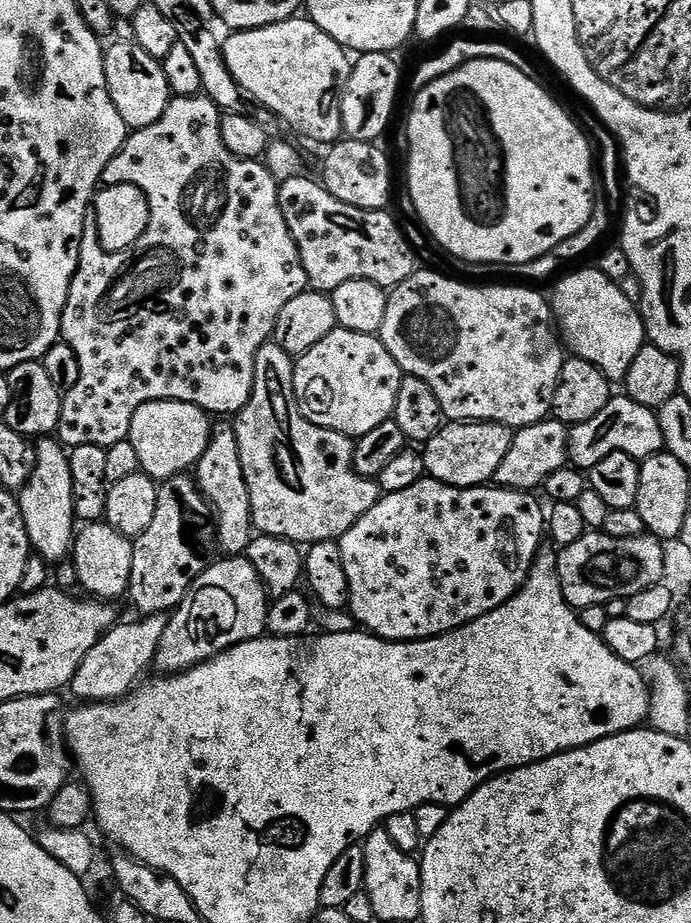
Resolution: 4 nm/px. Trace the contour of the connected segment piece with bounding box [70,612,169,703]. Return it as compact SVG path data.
M159 612L136 619L140 620L117 623L83 658L82 666L75 672L70 685L71 692L82 698L81 701L101 703L120 699L132 690L145 668L151 667L155 661L158 644L166 632L166 626L169 625L169 613Z

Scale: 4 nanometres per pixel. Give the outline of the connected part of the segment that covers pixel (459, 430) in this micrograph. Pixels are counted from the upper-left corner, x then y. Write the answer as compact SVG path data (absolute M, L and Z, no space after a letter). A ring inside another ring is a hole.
M448 422L434 438L423 445L424 471L431 479L455 488L479 488L487 485L498 470L506 450L512 445L513 429L504 424Z

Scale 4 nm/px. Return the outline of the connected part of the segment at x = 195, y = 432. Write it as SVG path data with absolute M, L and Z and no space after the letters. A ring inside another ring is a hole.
M159 400L138 406L128 427L128 441L138 453L140 471L152 480L163 482L195 469L212 436L213 427L209 413L198 406L177 400Z

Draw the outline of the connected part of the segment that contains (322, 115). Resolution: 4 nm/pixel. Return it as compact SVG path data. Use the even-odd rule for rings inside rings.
M307 18L283 20L270 26L247 28L244 32L233 31L229 36L232 37L225 39L222 44L224 61L245 97L274 113L277 121L284 123L285 120L298 135L308 140L317 140L323 146L328 146L341 139L344 127L340 117L340 96L353 65L349 53L341 44L334 42L330 34L323 32L313 20Z

